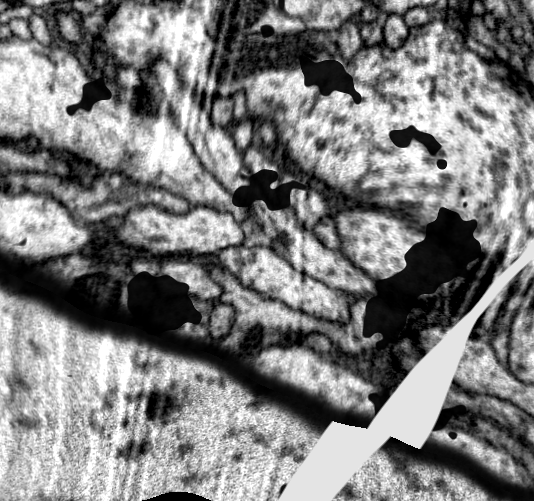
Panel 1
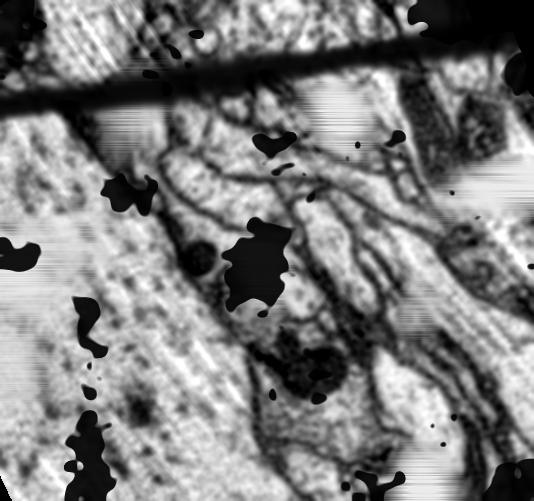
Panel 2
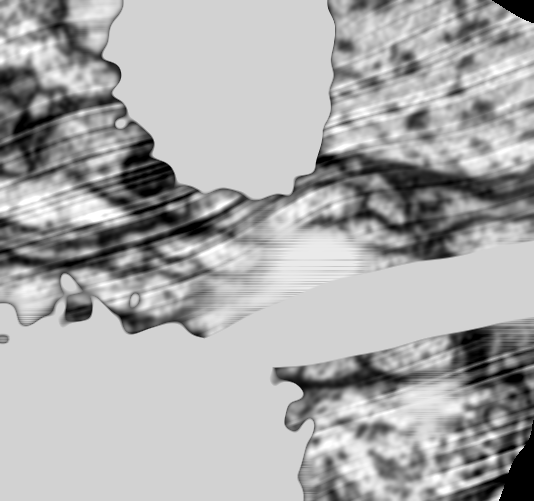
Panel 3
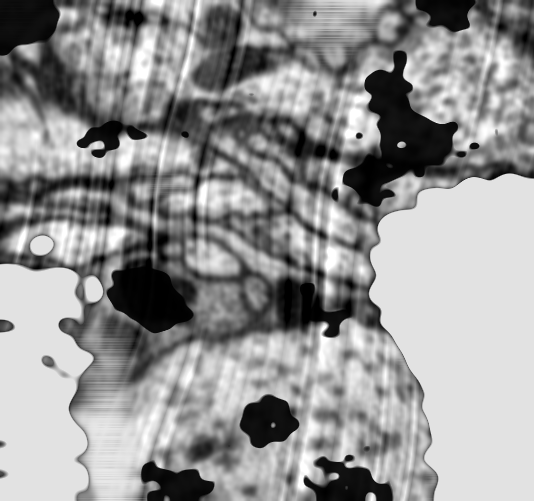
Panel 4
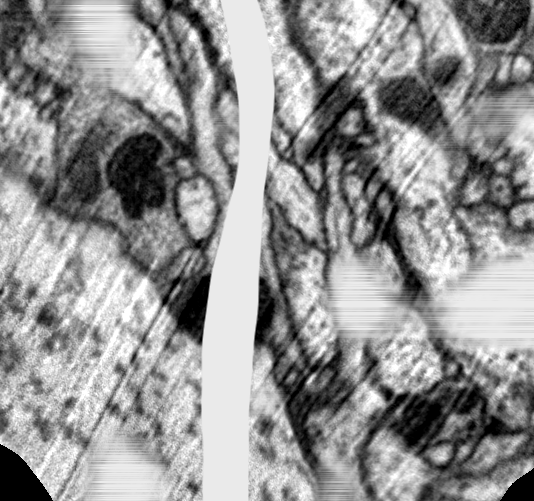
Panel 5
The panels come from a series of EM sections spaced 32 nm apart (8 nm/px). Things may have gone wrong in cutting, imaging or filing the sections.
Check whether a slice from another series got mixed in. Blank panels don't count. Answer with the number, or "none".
none

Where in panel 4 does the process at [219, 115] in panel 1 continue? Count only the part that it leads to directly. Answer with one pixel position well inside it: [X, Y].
[212, 114]

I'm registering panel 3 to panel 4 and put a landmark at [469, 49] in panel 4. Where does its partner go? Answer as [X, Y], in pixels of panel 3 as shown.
[409, 487]

